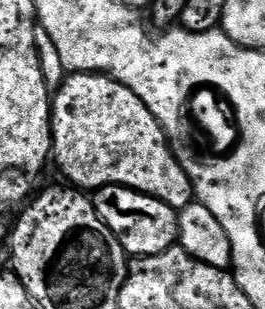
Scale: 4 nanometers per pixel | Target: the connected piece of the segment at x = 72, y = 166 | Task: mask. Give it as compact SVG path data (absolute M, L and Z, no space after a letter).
M97 72L67 75L52 96L50 130L54 137L53 163L58 163L59 170L70 179L67 181L73 187L79 190L97 190L119 184L148 194L175 210L195 203L194 181L174 157L170 142L166 139L166 131L162 129L152 110L148 110L148 106L144 106L144 102L140 102L140 98L119 80Z

